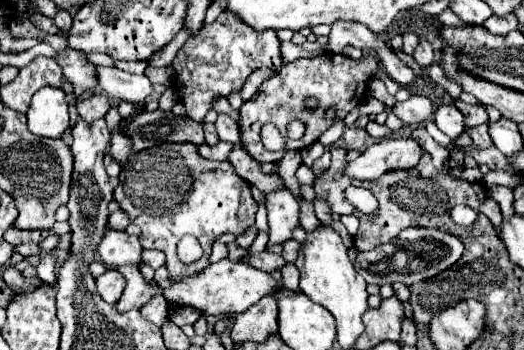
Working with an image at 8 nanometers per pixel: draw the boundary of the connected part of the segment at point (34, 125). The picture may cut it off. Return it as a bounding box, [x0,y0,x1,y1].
[26,87,68,139]

